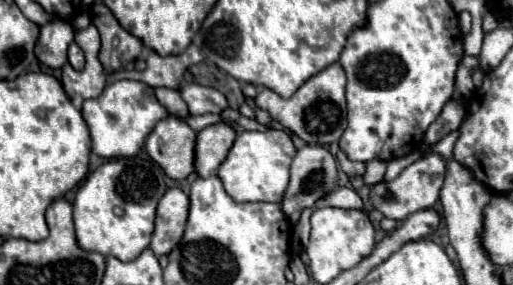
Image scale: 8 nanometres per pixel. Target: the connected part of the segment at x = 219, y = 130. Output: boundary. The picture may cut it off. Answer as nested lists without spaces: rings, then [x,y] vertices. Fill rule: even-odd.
[[[216,123],[198,133],[196,141],[196,173],[208,177],[226,159],[238,131],[228,123]]]

